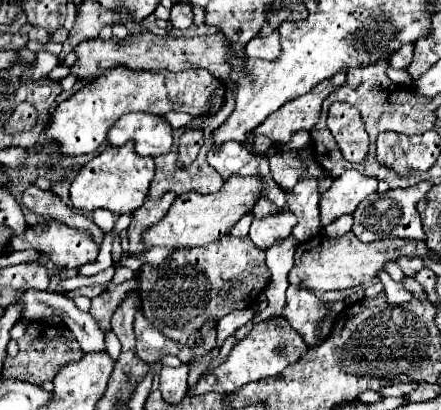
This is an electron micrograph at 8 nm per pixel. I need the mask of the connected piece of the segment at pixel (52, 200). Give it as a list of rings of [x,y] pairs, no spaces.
[[[29,187],[25,193],[23,193],[23,205],[37,213],[37,215],[43,215],[43,217],[51,217],[55,221],[61,221],[65,225],[71,225],[71,227],[77,227],[77,229],[85,229],[93,235],[95,243],[101,245],[101,239],[103,239],[103,231],[85,215],[81,215],[77,209],[65,205],[57,195],[53,195],[51,191],[43,191],[39,187]]]

